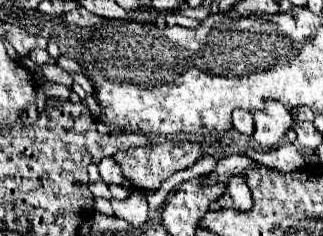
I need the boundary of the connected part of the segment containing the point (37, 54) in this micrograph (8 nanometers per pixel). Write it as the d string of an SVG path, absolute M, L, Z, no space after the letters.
M33 49L31 53L29 53L29 57L37 63L37 65L43 65L43 63L51 63L51 65L57 65L57 59L53 59L49 53L47 53L47 49Z

